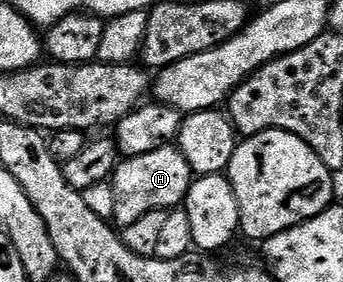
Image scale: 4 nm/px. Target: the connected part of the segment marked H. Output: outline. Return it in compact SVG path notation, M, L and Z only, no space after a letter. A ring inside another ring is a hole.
M176 145L155 148L155 152L147 152L143 156L122 157L111 179L115 192L112 225L124 228L127 224L135 224L135 220L140 220L142 216L147 216L147 212L178 209L184 203L194 177L193 169L189 167L187 160L183 160Z

